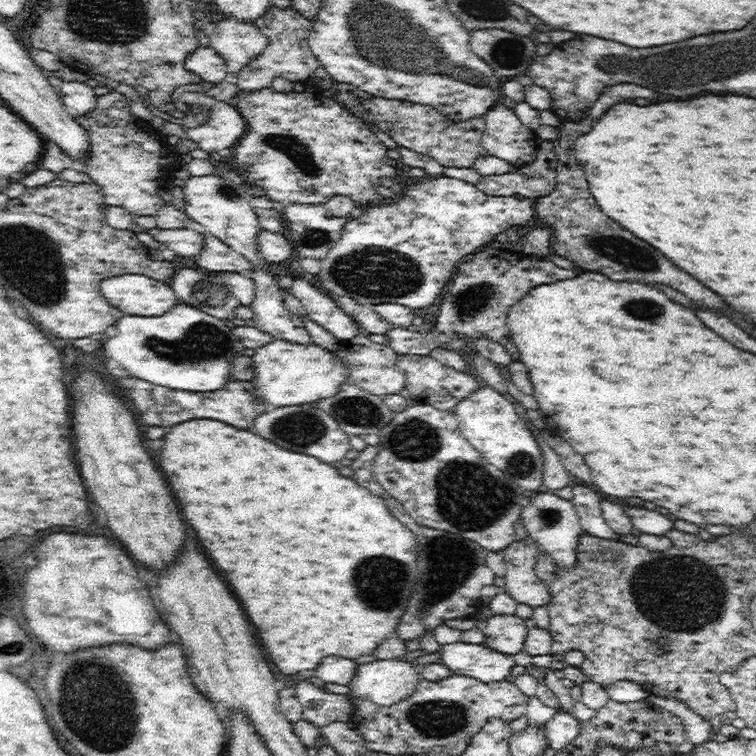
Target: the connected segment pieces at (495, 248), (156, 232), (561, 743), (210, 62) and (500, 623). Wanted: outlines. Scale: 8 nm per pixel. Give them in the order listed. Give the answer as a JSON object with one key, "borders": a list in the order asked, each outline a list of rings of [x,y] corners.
{"borders":[[[[502,243],[488,244],[464,260],[453,274],[451,284],[439,306],[434,327],[427,332],[408,330],[394,326],[386,336],[396,354],[430,355],[440,346],[461,343],[462,338],[491,338],[502,345],[513,360],[520,360],[520,354],[510,338],[507,318],[509,309],[529,290],[541,284],[553,283],[564,278],[574,278],[574,269],[564,269],[552,262],[551,254],[532,258],[523,251],[513,251]]],[[[156,226],[146,232],[179,256],[199,256],[200,250],[204,248],[204,236],[191,228],[162,230]]],[[[567,711],[557,712],[543,728],[546,731],[548,746],[554,750],[562,750],[568,746],[580,732],[581,721]]],[[[200,46],[191,52],[185,60],[186,70],[198,73],[207,83],[218,84],[223,82],[227,72],[226,59],[212,48]]],[[[493,614],[482,630],[482,643],[504,654],[516,654],[523,650],[528,630],[525,620],[517,615]]]]}

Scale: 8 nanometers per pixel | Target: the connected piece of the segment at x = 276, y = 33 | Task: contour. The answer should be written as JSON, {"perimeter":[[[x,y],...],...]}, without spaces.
{"perimeter":[[[271,6],[266,12],[266,26],[262,33],[267,38],[267,45],[262,54],[257,54],[249,60],[237,73],[238,89],[243,93],[271,88],[276,77],[284,77],[291,84],[314,77],[314,72],[321,62],[314,56],[308,44],[308,34],[312,31],[313,22],[301,16],[294,8],[280,9]]]}

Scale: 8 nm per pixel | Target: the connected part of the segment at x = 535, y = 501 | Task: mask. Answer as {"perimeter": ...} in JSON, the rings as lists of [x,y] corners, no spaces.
{"perimeter":[[[550,491],[536,494],[524,502],[520,517],[520,522],[528,531],[528,536],[540,544],[541,550],[546,551],[549,558],[552,558],[557,566],[561,568],[574,568],[576,566],[576,562],[578,562],[577,546],[582,529],[580,521],[578,521],[578,513],[576,513],[574,504],[570,500],[564,500]]]}

